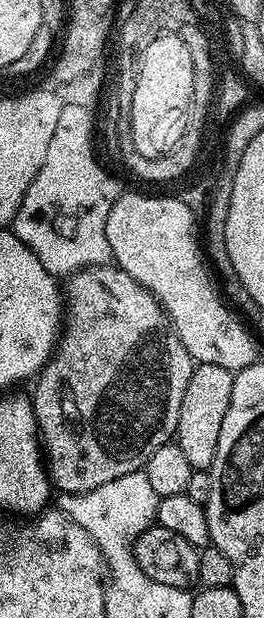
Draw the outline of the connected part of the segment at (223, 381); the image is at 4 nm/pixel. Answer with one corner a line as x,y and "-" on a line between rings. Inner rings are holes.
218,364
193,365
190,384
182,395
182,408
178,411
178,424
174,441
182,448
193,470
211,471
214,452
218,452
218,435
222,432
222,420
226,420
226,408
230,408
230,392
234,388
233,371

